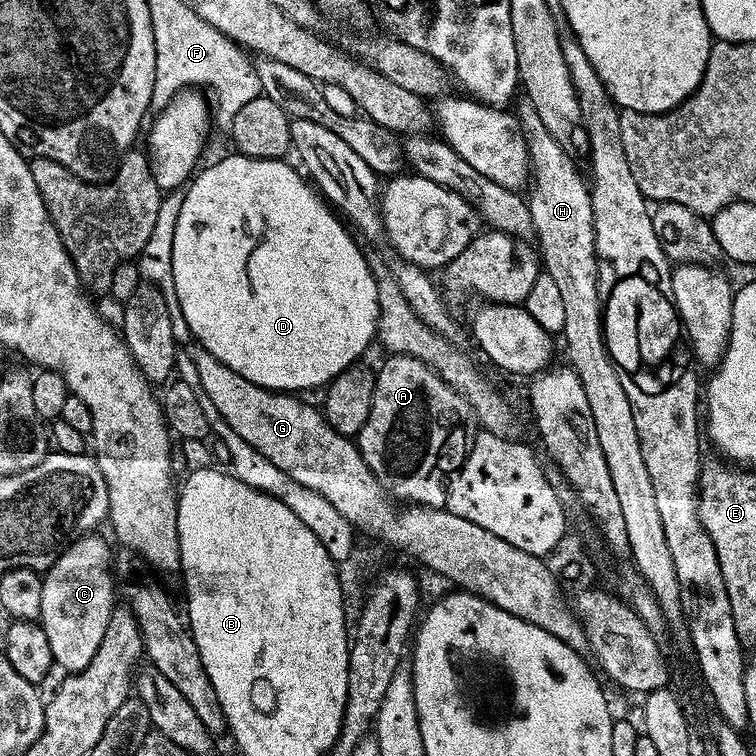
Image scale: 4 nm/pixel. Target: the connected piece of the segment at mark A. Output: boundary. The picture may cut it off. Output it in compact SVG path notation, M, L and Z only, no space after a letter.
M413 356L387 357L381 368L375 369L374 402L370 402L370 418L355 437L362 458L365 459L385 491L400 502L419 502L431 508L443 509L448 502L450 478L460 471L468 457L470 437L477 431L476 412L458 390L451 388L440 373Z

